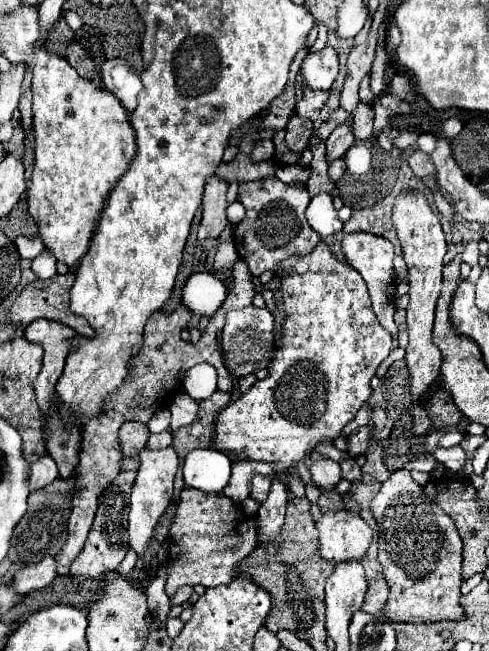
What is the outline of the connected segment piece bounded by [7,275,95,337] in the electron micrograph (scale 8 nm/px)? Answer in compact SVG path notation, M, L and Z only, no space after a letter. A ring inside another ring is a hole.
M55 275L47 281L41 281L41 279L35 279L33 283L29 283L15 299L15 303L11 305L11 309L7 311L7 319L13 327L21 327L25 329L29 323L33 323L35 319L51 319L51 321L59 321L59 323L65 323L69 325L71 329L75 329L79 335L85 335L85 337L93 337L93 327L83 319L83 317L77 317L69 311L69 275Z

